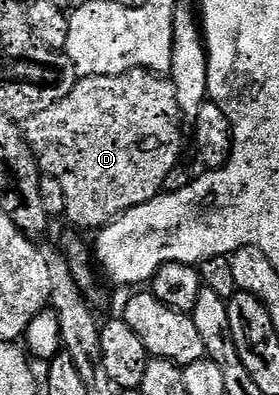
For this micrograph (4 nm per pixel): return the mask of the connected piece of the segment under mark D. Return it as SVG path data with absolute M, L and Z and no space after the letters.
M133 69L129 73L117 74L114 77L80 78L71 91L71 95L67 95L67 99L59 99L59 103L47 107L47 111L39 111L39 115L35 115L31 120L24 122L23 132L25 134L25 143L33 156L36 157L40 172L55 178L63 187L63 195L65 196L64 220L66 222L70 221L73 225L78 225L81 229L100 231L105 226L110 225L112 221L116 221L118 217L123 216L127 211L131 211L151 199L161 196L168 175L171 174L174 168L180 166L183 161L181 159L181 148L187 145L187 129L186 126L185 129L181 126L181 117L183 117L183 111L179 107L175 87L168 76L158 75L149 72L147 69Z

